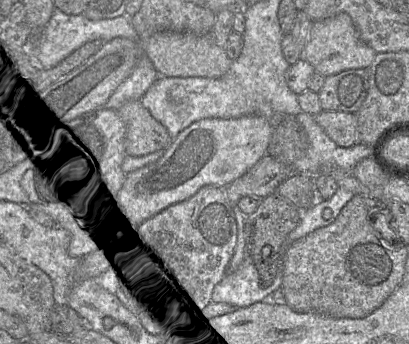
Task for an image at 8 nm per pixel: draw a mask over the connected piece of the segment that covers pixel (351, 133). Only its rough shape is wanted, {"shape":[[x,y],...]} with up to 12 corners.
{"shape":[[321,111],[314,116],[341,147],[359,142],[355,113]]}

